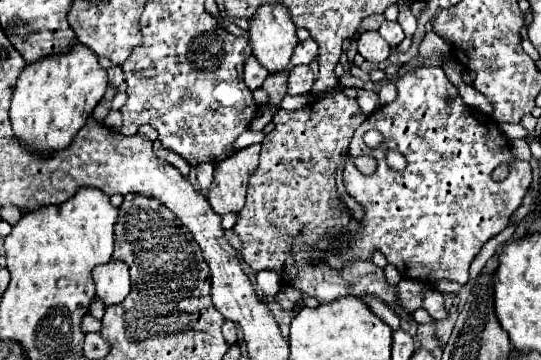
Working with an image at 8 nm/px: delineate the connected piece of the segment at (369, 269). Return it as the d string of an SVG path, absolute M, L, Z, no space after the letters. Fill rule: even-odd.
M338 92L334 98L322 98L316 100L314 104L288 112L288 110L278 110L274 116L274 130L270 134L266 134L266 138L262 140L262 152L260 152L260 164L254 170L254 174L250 176L248 182L248 194L246 194L246 206L240 212L238 224L234 226L234 232L242 238L244 242L244 250L242 250L242 258L256 270L274 270L278 272L278 276L286 282L292 284L294 288L302 290L308 296L316 296L320 304L328 304L336 298L342 296L364 296L364 294L374 294L378 296L382 302L386 302L400 318L410 318L410 314L406 314L400 304L396 302L396 288L386 284L384 278L384 270L376 268L372 264L372 260L354 260L352 264L348 264L342 272L336 272L332 268L328 268L326 264L322 264L320 260L320 250L316 248L318 240L322 236L336 236L342 234L342 230L348 226L348 212L342 210L342 202L336 194L336 166L342 160L342 152L348 148L350 138L354 134L354 130L366 120L366 116L362 114L360 106L356 100L350 100L344 92ZM308 260L316 260L316 266L310 266Z

